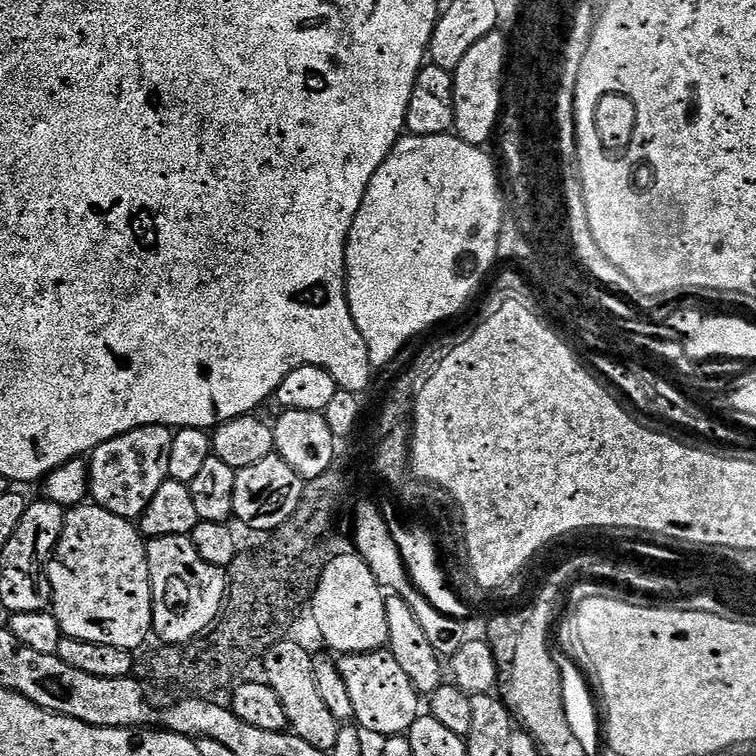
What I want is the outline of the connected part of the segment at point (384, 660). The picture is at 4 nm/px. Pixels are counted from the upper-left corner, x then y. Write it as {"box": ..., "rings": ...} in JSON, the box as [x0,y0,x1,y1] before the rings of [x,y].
{"box":[338,650,422,738],"rings":[[[387,650],[349,652],[339,657],[338,663],[346,694],[350,694],[350,702],[354,704],[355,723],[365,733],[373,732],[379,738],[407,733],[408,727],[422,714],[422,696],[410,678],[406,678],[394,654]]]}

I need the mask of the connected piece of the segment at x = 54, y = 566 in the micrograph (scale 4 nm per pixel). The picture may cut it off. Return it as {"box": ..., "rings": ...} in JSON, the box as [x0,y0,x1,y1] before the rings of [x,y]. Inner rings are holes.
{"box":[46,502,152,650],"rings":[[[85,502],[67,509],[62,534],[46,560],[50,611],[69,640],[137,650],[152,632],[148,552],[137,525]]]}

